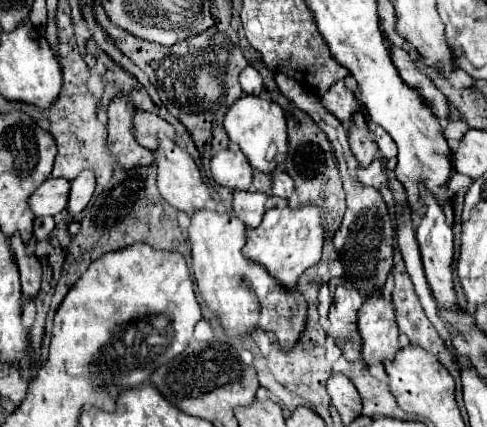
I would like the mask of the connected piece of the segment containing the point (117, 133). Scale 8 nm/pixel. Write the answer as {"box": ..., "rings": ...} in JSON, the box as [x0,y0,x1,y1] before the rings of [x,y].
{"box":[108,97,154,171],"rings":[[[116,97],[108,107],[108,149],[116,157],[116,165],[124,171],[154,163],[152,151],[134,143],[134,135],[130,135],[132,109],[128,97]]]}

